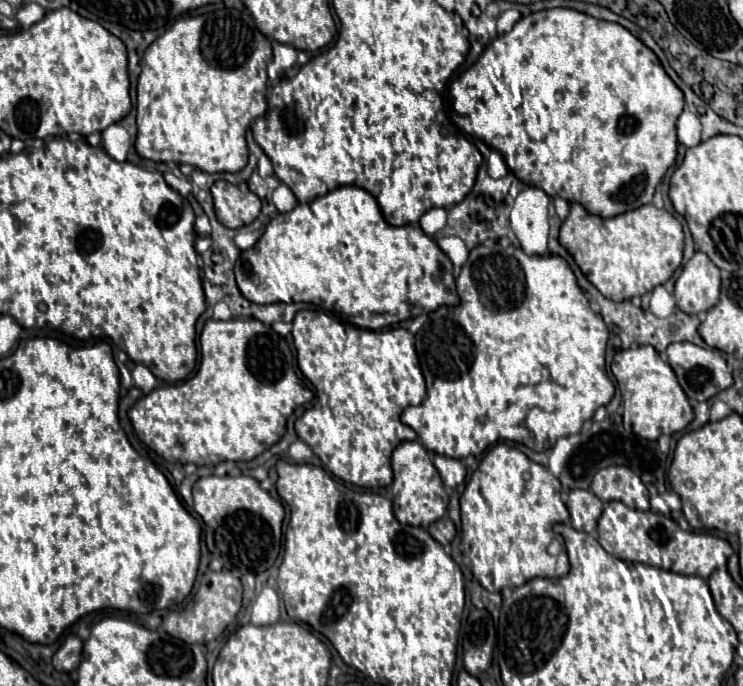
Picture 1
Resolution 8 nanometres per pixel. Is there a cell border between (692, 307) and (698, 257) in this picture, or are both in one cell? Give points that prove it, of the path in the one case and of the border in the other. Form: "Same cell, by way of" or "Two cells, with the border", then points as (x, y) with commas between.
Same cell, by way of (693, 307)

